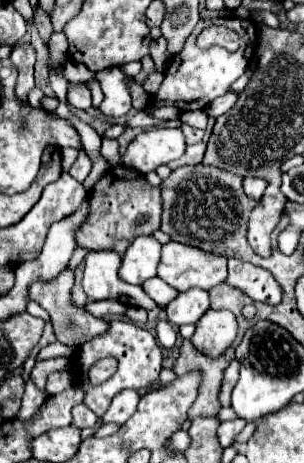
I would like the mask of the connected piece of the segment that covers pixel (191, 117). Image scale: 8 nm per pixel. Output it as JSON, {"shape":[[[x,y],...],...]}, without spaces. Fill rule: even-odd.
{"shape":[[[184,111],[180,115],[180,121],[194,127],[194,129],[206,129],[208,123],[208,116],[204,111]]]}

